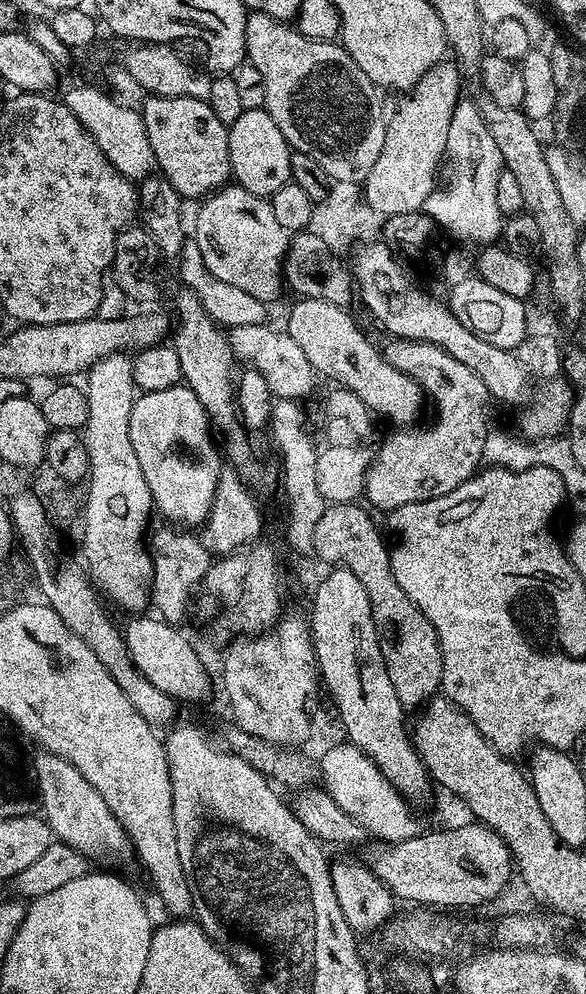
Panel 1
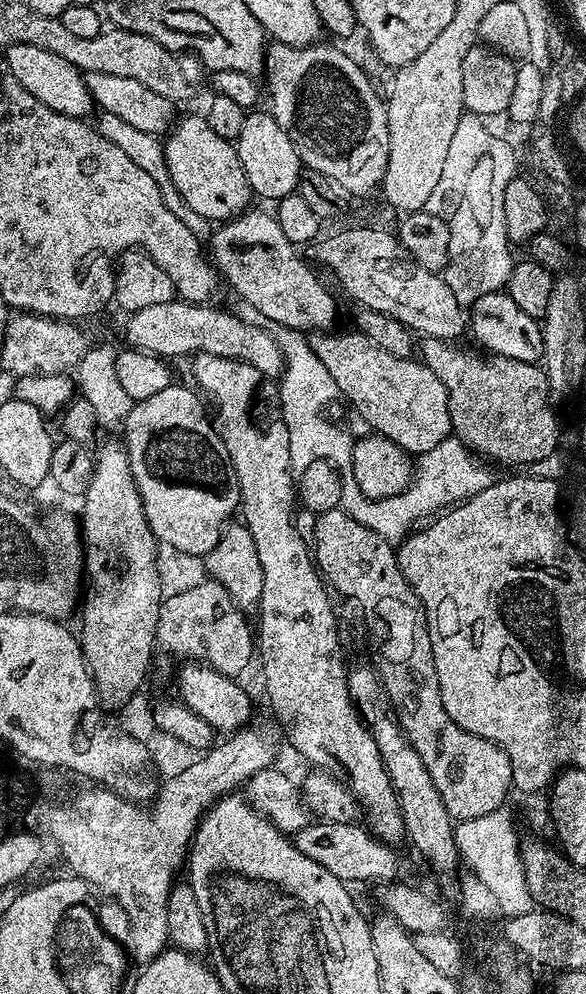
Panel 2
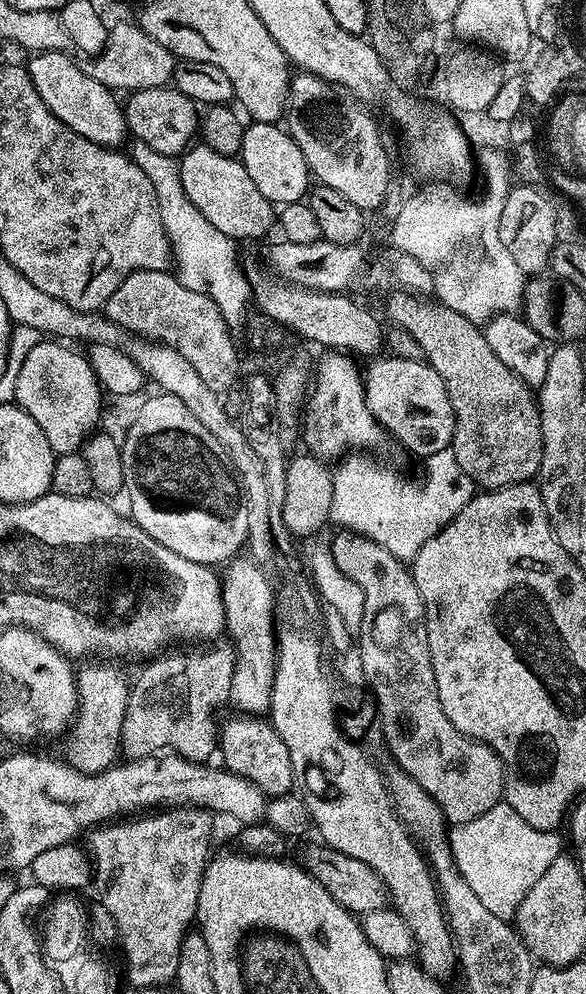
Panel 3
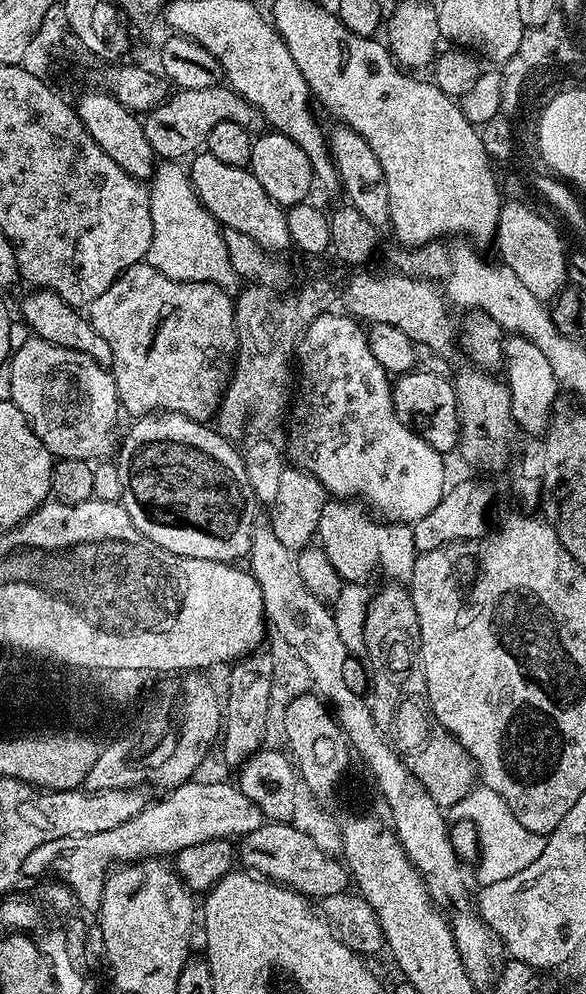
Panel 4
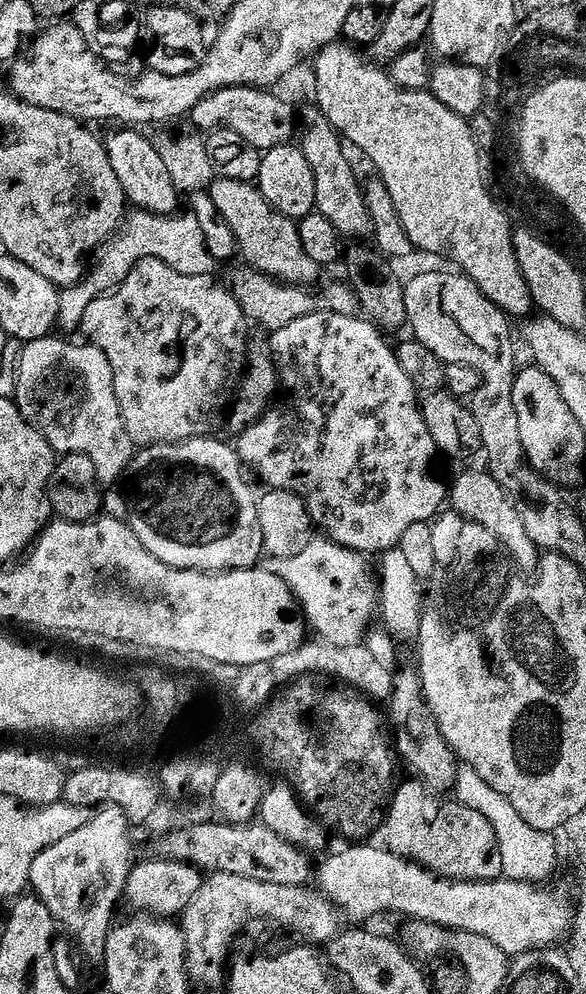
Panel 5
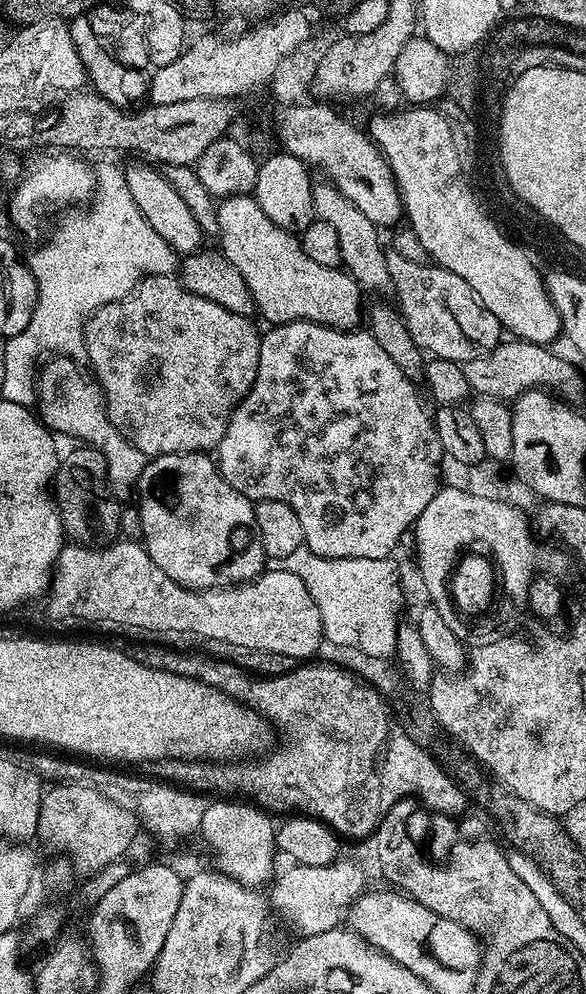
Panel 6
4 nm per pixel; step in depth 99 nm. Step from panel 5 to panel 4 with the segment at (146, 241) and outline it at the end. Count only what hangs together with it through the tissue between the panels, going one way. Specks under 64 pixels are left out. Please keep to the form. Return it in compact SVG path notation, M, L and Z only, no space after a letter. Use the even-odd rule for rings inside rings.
M176 162L161 163L158 168L160 184L153 183L148 194L152 241L146 257L147 263L153 264L172 280L206 282L232 290L238 284L238 277L234 266L230 266L230 254L226 254L222 226L196 197L191 175L185 169L183 172L179 166Z

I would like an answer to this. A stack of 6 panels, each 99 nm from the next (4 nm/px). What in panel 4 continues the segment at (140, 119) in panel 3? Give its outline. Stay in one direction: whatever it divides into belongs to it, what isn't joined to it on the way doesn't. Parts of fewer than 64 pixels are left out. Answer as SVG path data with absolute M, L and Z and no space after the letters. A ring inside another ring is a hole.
M226 84L199 90L179 89L147 113L143 121L147 142L159 159L170 162L199 151L209 138L210 130L220 122L234 121L252 132L261 131L264 126L260 112Z

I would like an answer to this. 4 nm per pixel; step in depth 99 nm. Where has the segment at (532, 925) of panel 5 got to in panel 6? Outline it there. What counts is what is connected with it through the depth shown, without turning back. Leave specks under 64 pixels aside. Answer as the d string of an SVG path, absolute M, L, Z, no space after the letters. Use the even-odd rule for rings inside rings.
M337 859L330 866L292 864L271 881L270 904L284 920L292 923L297 937L322 934L322 930L339 928L345 923L348 907L365 891L364 872L352 860Z

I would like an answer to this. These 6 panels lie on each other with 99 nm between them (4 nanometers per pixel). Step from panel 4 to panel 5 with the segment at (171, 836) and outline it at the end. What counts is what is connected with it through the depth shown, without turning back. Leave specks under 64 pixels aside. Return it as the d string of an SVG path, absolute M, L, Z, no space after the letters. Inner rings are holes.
M111 802L105 803L99 812L100 816L93 815L78 830L41 850L34 862L30 862L28 875L31 891L46 902L57 925L63 931L65 928L69 937L76 936L75 947L96 961L104 955L106 934L114 923L112 911L116 900L118 904L123 895L124 883L134 863L128 817Z

